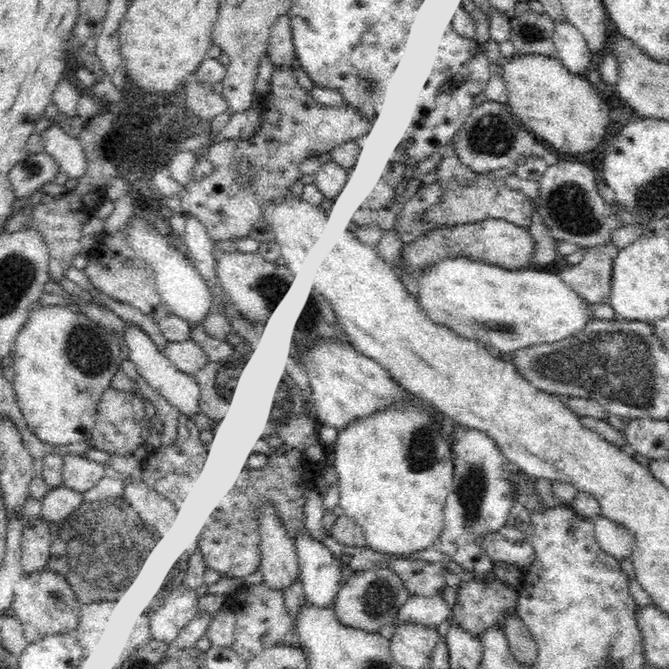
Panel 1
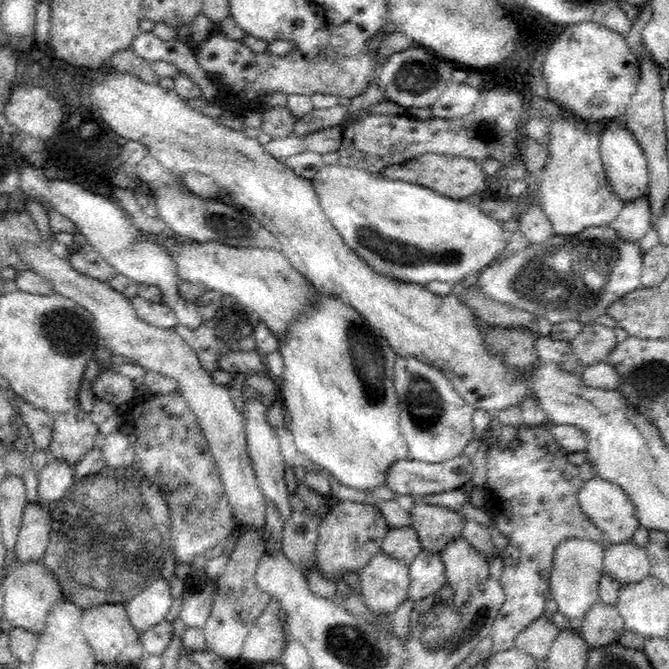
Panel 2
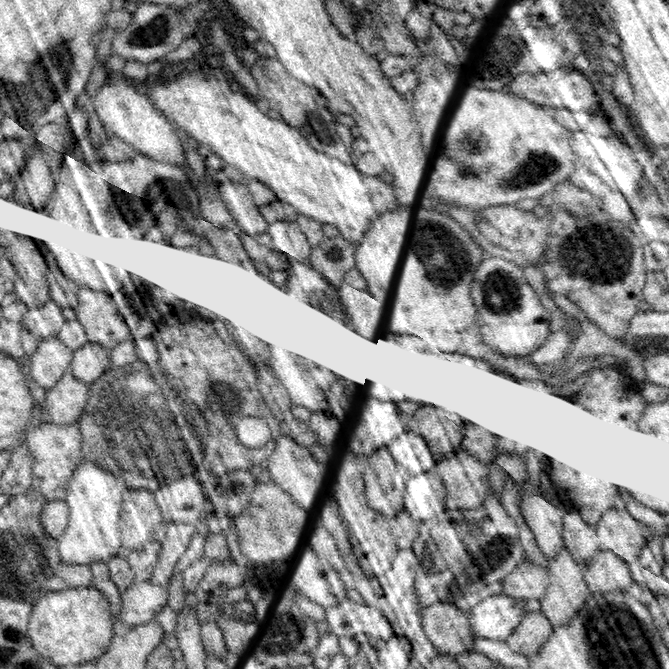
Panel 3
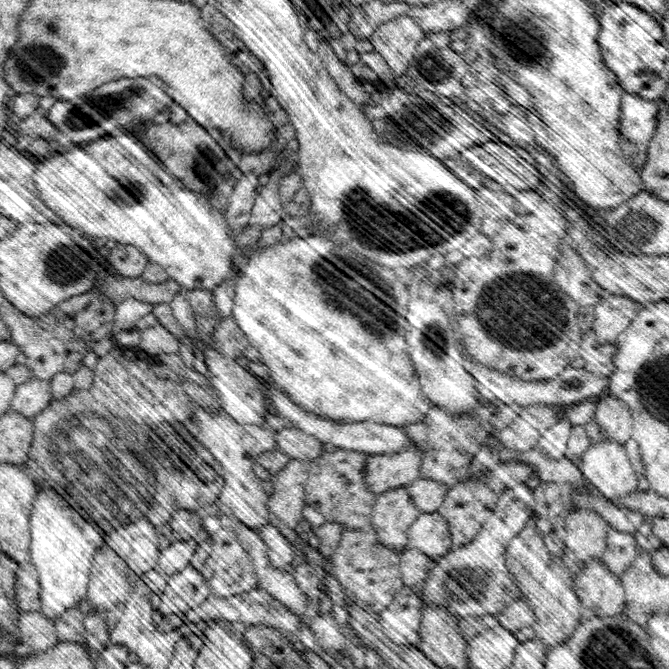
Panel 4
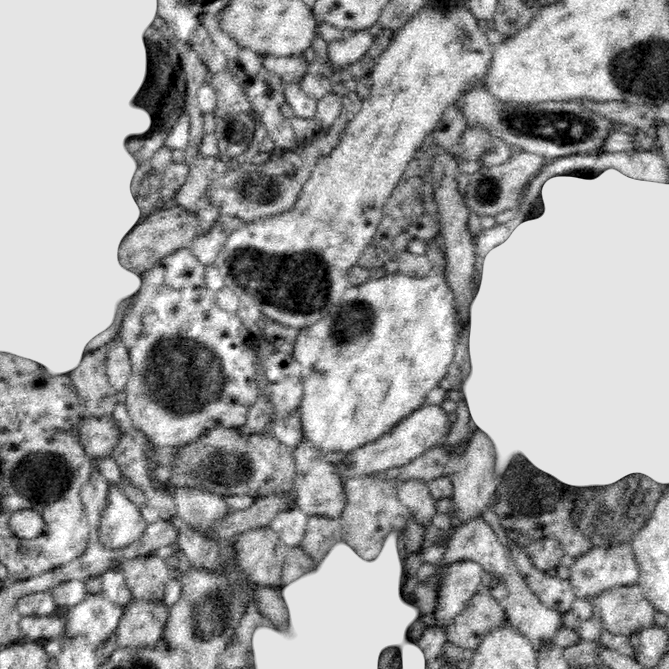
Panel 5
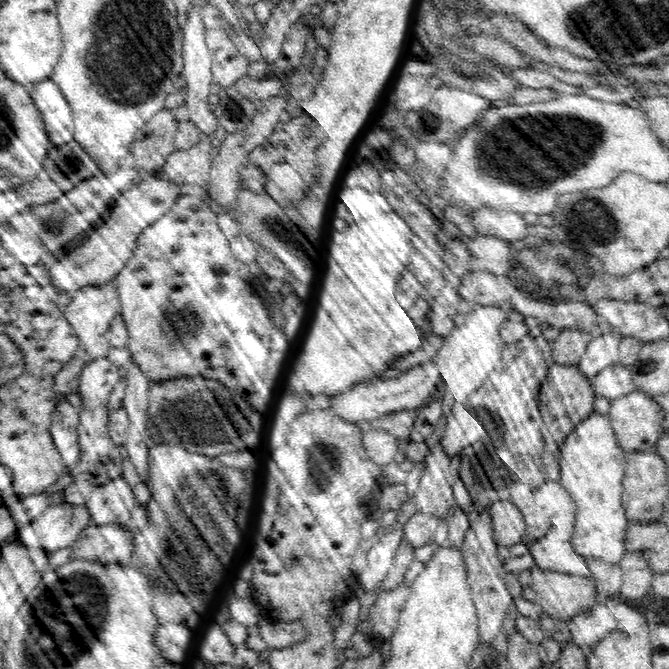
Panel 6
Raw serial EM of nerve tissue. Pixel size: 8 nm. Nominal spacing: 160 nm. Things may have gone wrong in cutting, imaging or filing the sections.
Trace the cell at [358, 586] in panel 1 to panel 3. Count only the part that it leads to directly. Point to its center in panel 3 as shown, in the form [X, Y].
[368, 424]

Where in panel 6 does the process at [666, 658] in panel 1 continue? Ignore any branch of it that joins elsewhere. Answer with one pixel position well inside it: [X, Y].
[99, 377]

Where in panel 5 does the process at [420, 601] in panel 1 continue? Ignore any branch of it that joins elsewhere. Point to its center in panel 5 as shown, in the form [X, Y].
[290, 525]

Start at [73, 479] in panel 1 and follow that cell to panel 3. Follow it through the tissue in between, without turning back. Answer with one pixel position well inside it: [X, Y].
[106, 318]

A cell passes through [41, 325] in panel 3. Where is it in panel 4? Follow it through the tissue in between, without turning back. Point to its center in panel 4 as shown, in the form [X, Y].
[0, 355]

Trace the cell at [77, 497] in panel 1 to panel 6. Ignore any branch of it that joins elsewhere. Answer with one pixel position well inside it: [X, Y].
[613, 382]

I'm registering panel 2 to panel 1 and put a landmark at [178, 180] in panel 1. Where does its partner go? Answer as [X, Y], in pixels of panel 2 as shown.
[128, 162]

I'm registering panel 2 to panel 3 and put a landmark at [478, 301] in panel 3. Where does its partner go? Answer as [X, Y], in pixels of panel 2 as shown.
[397, 396]

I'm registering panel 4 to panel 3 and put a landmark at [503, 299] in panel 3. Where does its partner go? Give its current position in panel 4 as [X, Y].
[448, 366]

